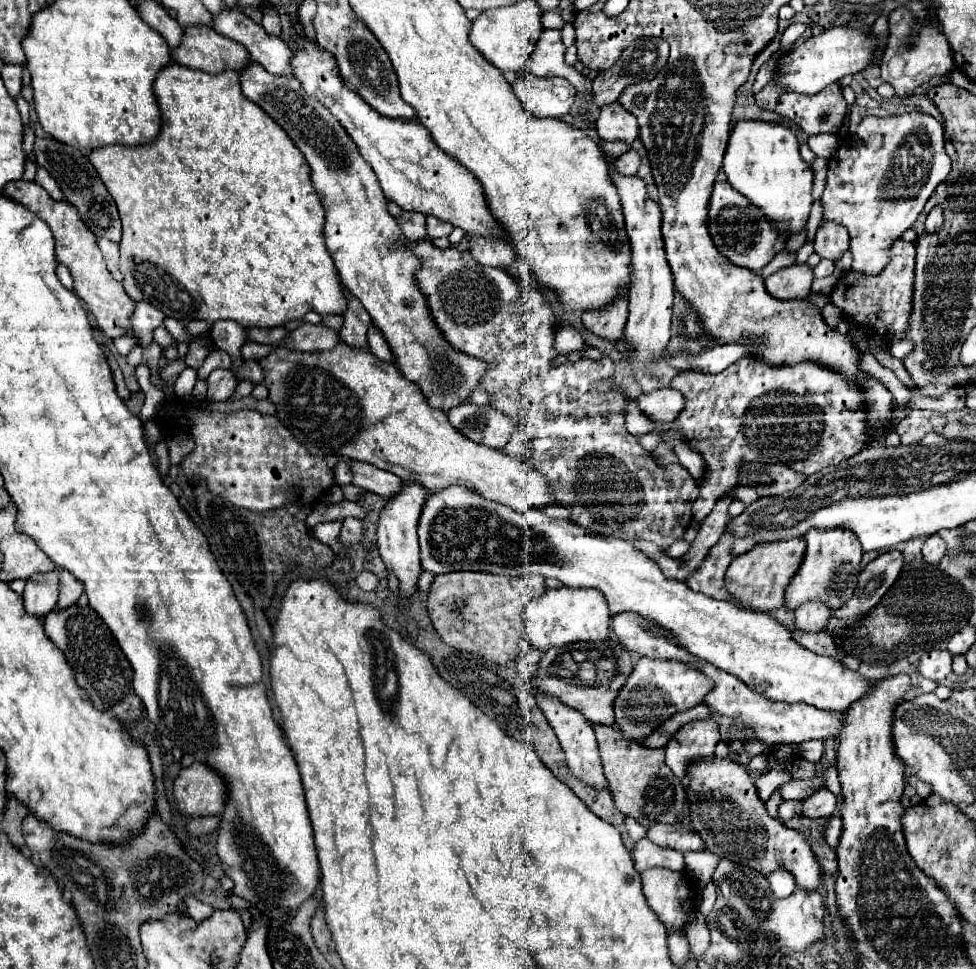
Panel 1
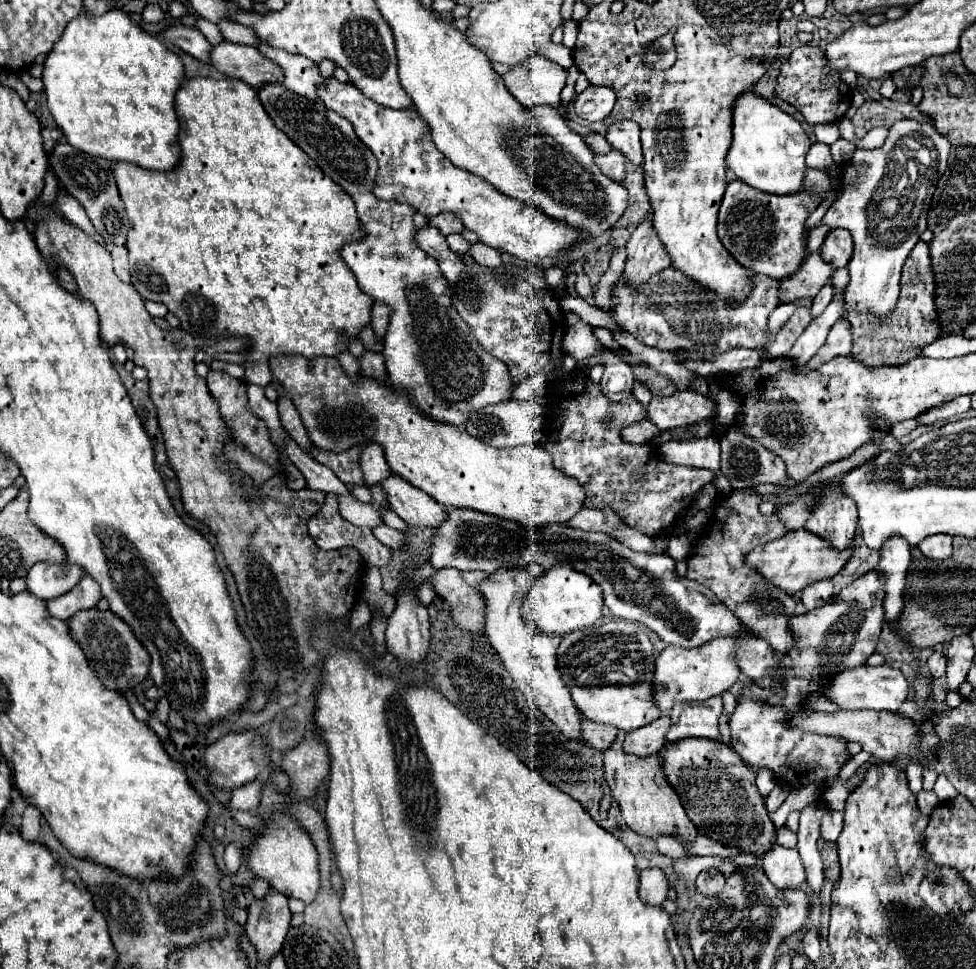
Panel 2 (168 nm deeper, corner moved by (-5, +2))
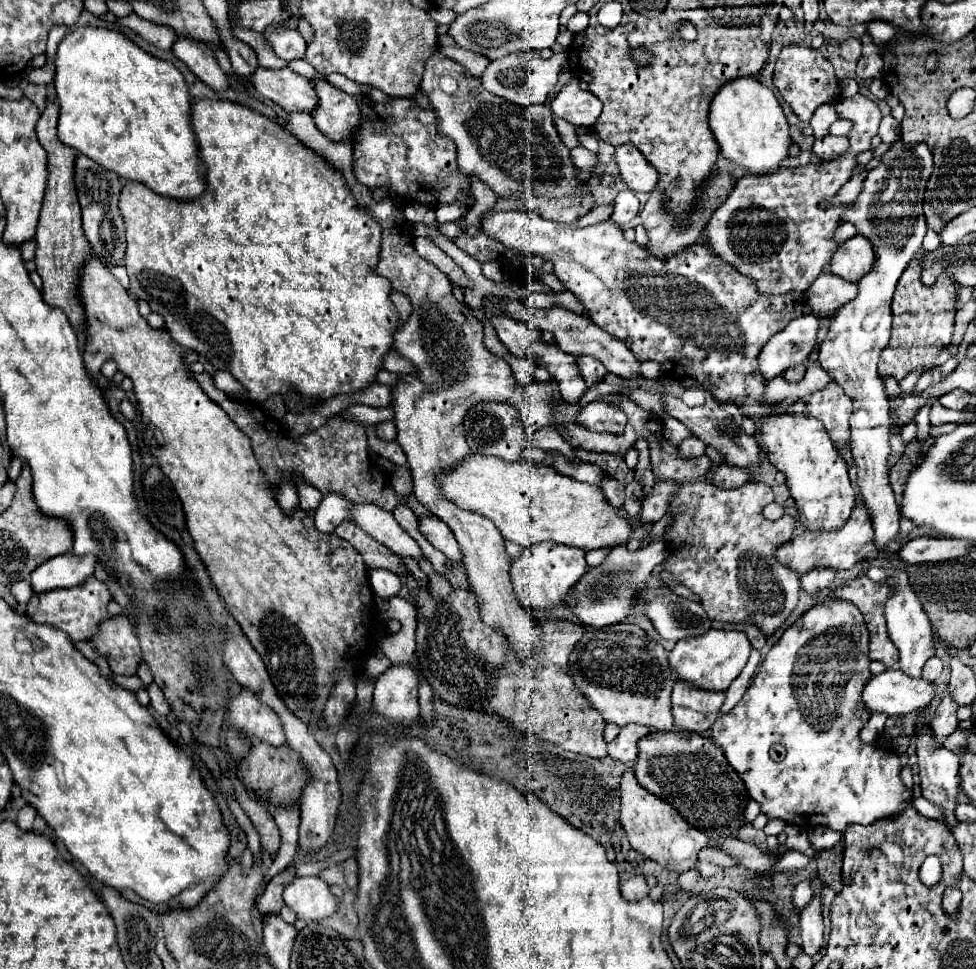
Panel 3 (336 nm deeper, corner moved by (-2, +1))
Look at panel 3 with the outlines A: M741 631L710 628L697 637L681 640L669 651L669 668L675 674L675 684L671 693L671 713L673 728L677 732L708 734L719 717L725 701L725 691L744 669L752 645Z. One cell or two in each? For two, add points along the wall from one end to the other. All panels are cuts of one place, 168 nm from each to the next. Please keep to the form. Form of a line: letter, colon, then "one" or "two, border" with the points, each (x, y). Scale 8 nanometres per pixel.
A: two, border (675, 680), (679, 679), (704, 690), (723, 692)

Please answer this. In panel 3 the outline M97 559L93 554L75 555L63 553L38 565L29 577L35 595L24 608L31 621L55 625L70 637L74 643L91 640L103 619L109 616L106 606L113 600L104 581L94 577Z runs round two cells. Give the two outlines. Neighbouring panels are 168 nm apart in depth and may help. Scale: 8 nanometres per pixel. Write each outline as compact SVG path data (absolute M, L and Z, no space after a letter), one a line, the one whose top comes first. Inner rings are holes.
M63 553L38 565L29 582L35 594L76 587L94 573L96 566L97 559L93 554Z
M91 575L76 587L33 595L23 611L31 621L55 625L76 643L85 639L91 640L91 637L96 634L99 623L109 616L106 606L113 600L112 598L106 583Z

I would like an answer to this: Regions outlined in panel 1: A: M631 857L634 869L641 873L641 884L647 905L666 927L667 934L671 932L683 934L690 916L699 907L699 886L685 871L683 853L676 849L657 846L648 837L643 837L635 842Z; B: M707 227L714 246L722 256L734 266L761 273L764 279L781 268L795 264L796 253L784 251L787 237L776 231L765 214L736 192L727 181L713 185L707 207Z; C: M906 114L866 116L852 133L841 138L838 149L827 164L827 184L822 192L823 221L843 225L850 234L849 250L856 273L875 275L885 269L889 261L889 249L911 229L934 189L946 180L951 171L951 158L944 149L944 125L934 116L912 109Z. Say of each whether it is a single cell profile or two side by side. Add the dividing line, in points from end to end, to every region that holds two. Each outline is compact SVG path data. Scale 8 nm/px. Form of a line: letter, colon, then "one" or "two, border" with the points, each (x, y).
A: two, border (684, 871), (676, 872), (666, 867), (654, 866), (645, 869), (641, 873)
B: two, border (783, 250), (771, 260), (761, 272)
C: one

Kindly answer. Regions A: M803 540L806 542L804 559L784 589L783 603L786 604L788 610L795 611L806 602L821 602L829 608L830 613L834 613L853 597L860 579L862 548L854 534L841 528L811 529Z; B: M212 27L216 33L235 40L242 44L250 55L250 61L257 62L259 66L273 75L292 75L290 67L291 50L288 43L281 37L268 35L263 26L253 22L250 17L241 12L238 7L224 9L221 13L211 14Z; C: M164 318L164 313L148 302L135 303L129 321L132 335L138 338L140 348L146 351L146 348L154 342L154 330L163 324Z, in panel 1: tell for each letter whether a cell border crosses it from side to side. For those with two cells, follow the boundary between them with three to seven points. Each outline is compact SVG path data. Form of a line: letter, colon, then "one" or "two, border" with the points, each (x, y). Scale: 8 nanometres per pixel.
A: one
B: one
C: one

